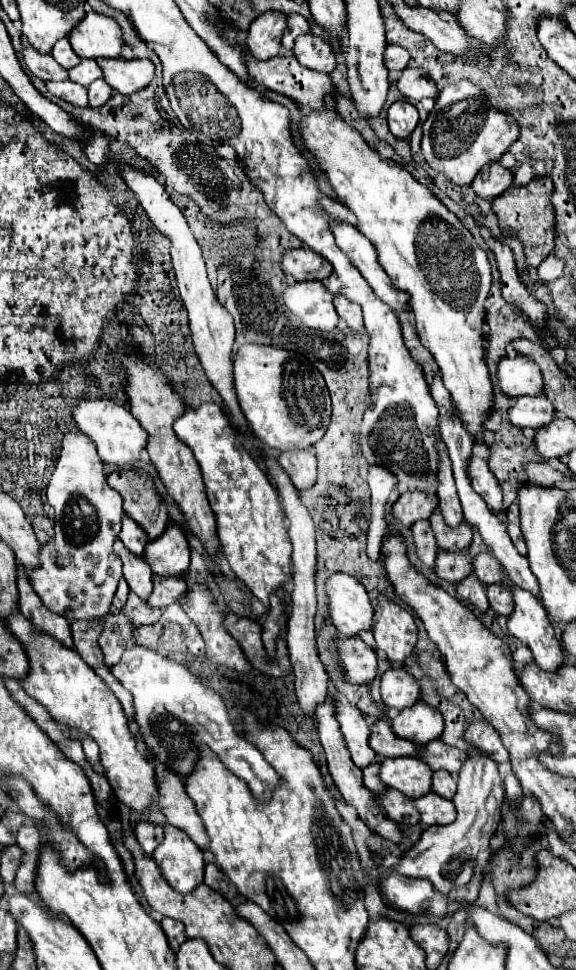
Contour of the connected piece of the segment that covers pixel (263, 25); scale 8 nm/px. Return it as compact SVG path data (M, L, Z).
M265 12L253 20L245 42L257 60L269 60L279 52L285 24L287 14L283 12Z

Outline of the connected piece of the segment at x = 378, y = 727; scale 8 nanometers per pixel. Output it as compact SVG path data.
M383 718L377 720L371 726L371 736L369 736L371 748L383 756L383 758L393 758L393 756L417 756L419 746L413 742L401 740L393 730L391 730L391 720Z

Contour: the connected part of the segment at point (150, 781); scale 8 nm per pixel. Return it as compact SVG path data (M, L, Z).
M21 612L11 618L9 630L25 646L29 656L29 674L21 680L23 690L43 704L55 722L69 724L77 732L87 732L99 744L101 764L107 770L107 780L117 800L143 814L157 802L157 782L153 766L137 750L135 738L129 734L121 702L115 694L111 694L109 686L95 674L95 670L79 658L77 650L69 650L49 634L35 630L35 626L31 626Z

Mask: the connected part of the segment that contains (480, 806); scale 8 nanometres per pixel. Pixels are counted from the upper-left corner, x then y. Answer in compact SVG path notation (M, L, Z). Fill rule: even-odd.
M467 746L467 760L459 770L457 794L453 802L457 806L457 820L445 826L427 826L421 838L401 856L395 870L407 878L423 878L433 882L435 890L449 896L451 890L465 886L473 872L477 854L489 848L489 838L495 834L501 820L501 804L505 800L503 780L499 776L497 764L483 752Z

